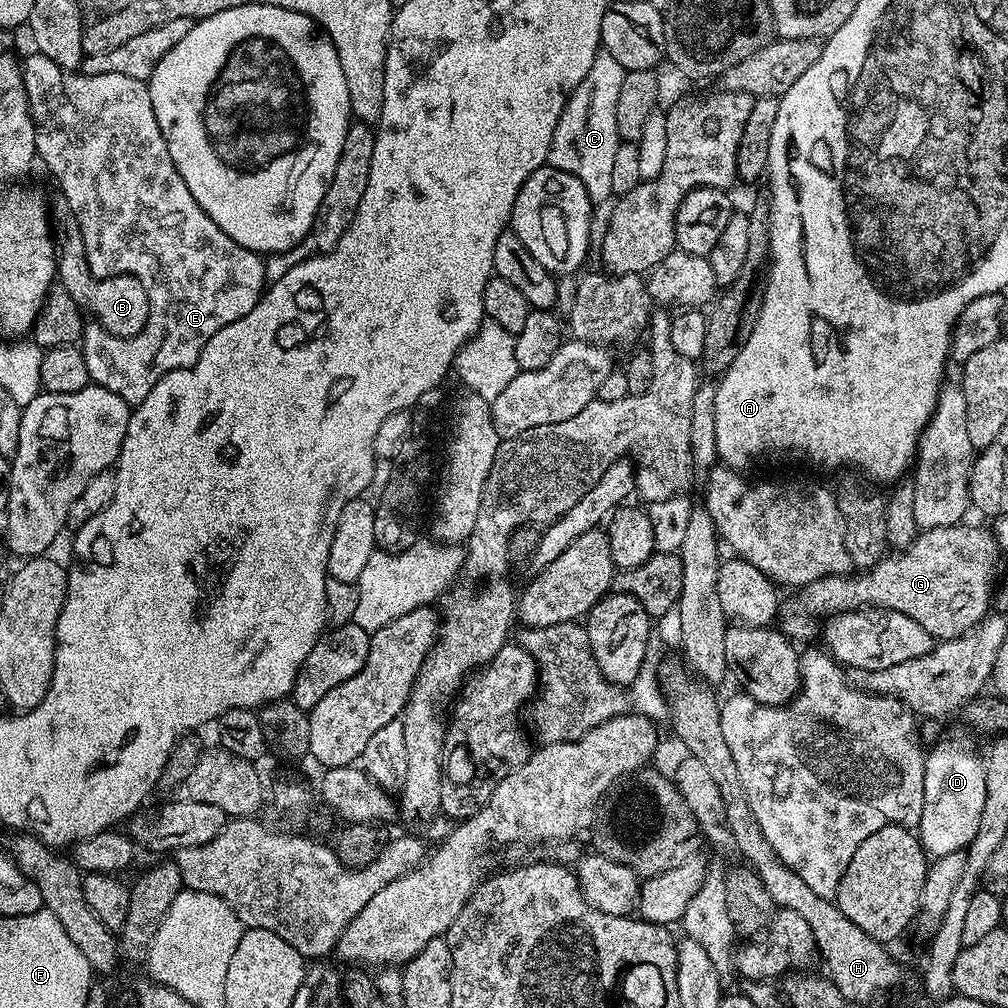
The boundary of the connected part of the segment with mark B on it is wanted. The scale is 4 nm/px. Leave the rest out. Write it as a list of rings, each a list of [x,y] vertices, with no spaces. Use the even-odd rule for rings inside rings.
[[[56,198],[56,201],[51,201],[50,212],[54,217],[55,241],[58,249],[56,270],[59,287],[67,290],[81,309],[91,319],[93,316],[108,331],[109,337],[136,336],[146,326],[150,314],[150,298],[146,294],[146,286],[142,286],[142,282],[138,282],[138,278],[133,276],[123,278],[95,276],[86,262],[86,250],[80,227],[68,203],[62,198]]]

